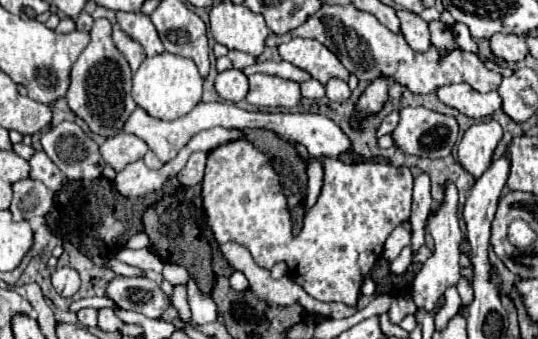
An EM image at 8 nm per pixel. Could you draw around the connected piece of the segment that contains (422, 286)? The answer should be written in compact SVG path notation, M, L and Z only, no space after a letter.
M447 183L445 201L429 215L427 231L431 233L431 237L435 241L435 249L433 249L433 255L423 263L423 267L419 269L419 273L415 275L415 279L411 283L411 297L419 309L425 309L427 313L435 313L435 305L443 297L445 289L451 285L457 285L457 281L461 277L461 273L459 273L461 271L459 269L461 253L457 251L457 243L461 241L463 233L457 223L457 189L453 183Z

